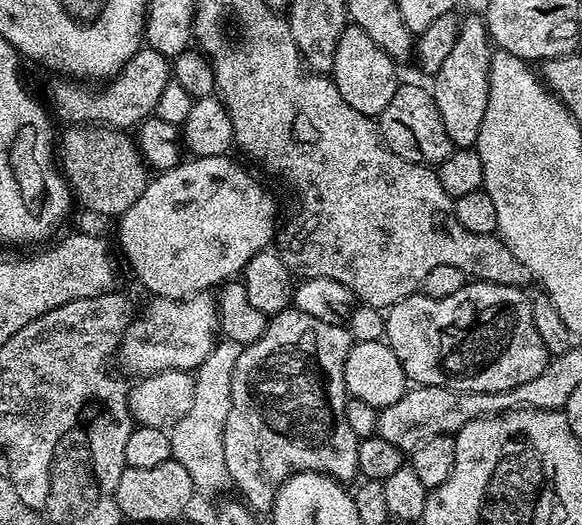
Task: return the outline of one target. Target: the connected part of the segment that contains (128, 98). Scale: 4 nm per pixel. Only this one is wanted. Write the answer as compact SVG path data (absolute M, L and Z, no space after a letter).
M141 48L121 68L119 74L101 85L104 86L101 90L95 90L92 87L95 85L81 84L76 80L60 80L52 90L50 110L59 121L61 118L64 124L99 124L127 131L139 126L155 111L162 91L171 81L172 63L167 56L157 50Z

